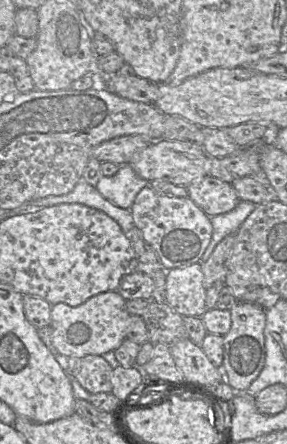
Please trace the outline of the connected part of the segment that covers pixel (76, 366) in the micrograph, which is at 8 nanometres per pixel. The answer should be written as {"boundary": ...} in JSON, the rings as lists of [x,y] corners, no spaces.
{"boundary":[[[102,355],[69,357],[66,372],[75,377],[90,394],[112,393],[113,368]]]}

